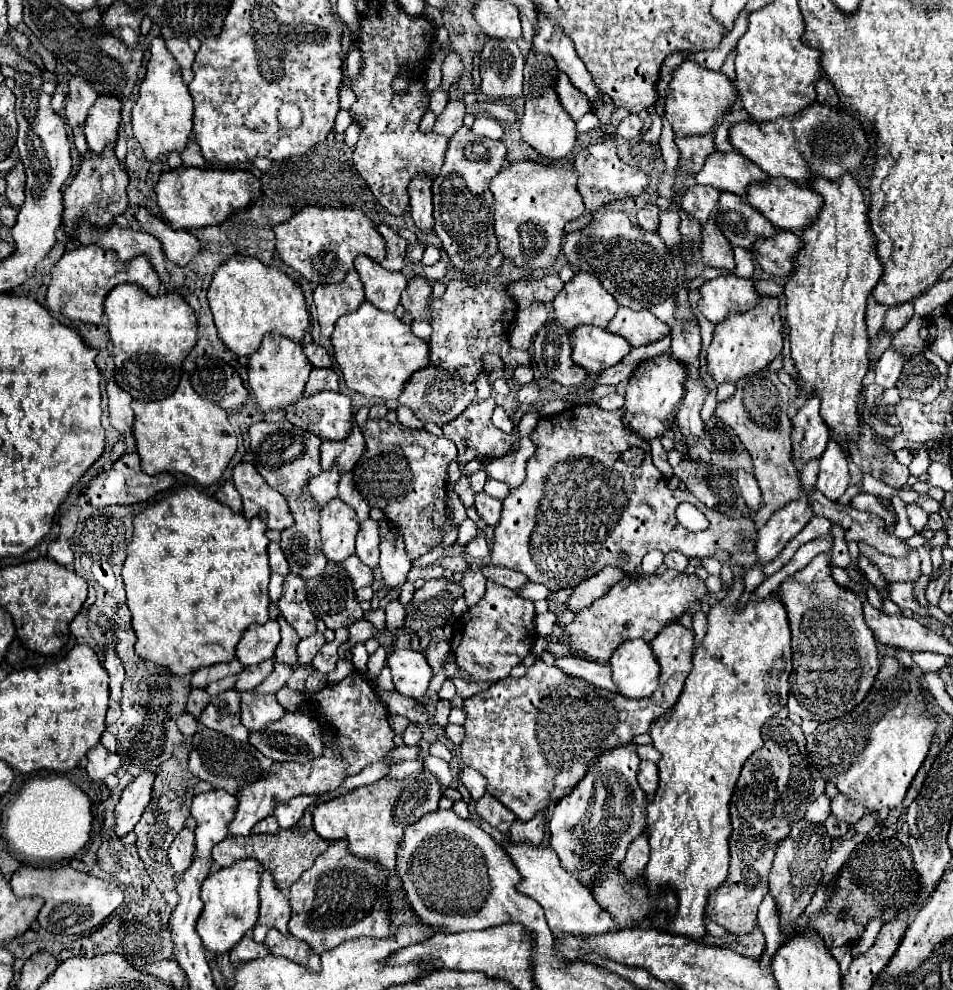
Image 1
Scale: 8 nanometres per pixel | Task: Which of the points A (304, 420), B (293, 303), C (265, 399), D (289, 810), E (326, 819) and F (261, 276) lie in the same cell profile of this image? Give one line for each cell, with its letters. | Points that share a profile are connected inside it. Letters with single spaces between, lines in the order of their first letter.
A
B F
C
D
E

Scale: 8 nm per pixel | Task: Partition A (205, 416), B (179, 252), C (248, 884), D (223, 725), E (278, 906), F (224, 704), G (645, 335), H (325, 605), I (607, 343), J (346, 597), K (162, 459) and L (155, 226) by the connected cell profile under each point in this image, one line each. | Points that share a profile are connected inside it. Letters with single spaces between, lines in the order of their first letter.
A K
B L
C
D F
E
G
H J
I

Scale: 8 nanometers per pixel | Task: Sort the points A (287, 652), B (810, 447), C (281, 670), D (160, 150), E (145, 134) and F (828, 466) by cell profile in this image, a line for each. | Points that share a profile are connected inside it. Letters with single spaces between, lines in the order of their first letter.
A
B
C
D E
F

